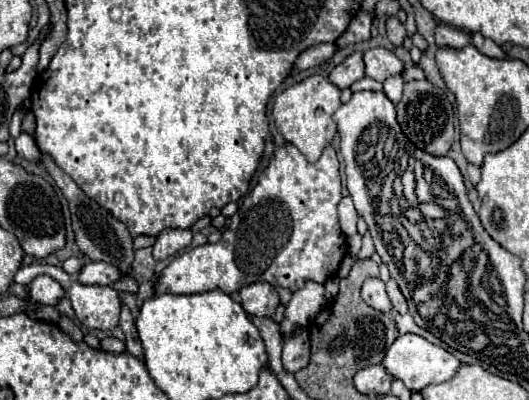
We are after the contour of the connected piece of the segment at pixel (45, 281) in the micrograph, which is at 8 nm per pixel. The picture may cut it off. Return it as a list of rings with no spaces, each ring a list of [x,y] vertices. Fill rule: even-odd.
[[[36,276],[30,284],[30,300],[34,304],[56,306],[62,300],[62,296],[64,296],[62,286],[50,276]]]

